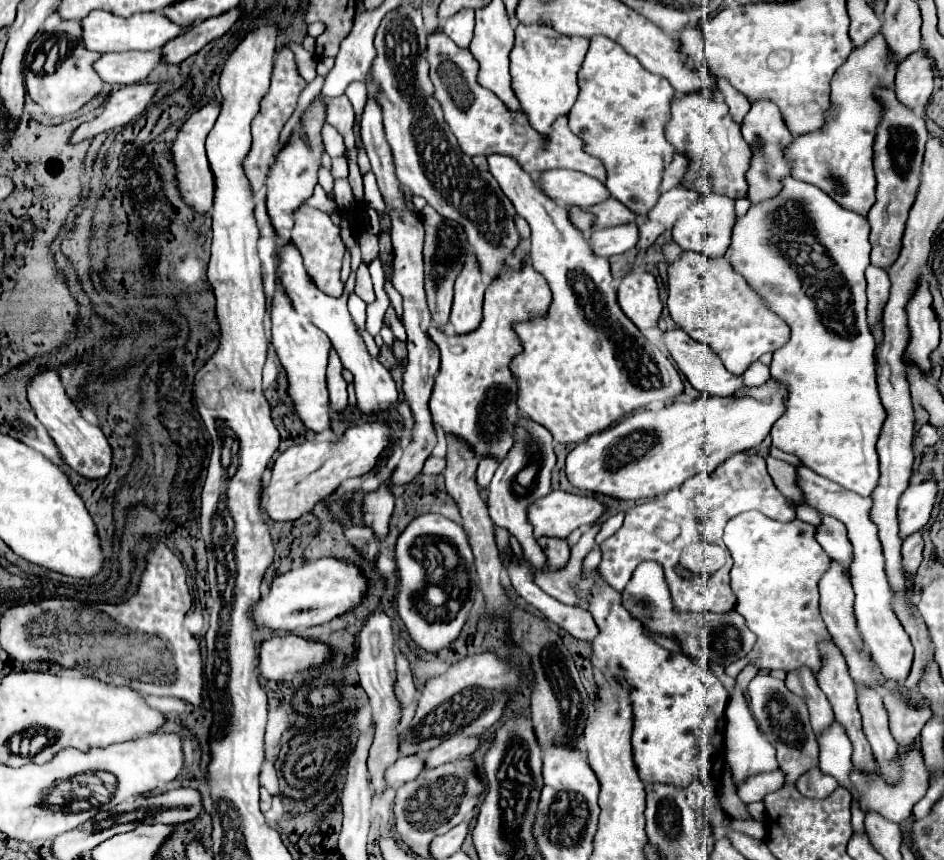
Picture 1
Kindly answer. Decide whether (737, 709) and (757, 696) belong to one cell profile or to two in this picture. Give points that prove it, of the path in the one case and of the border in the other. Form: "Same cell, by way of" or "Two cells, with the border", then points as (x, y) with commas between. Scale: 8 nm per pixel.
Two cells, with the border (762, 672), (752, 679), (748, 685), (746, 692), (747, 704), (762, 735), (774, 747), (779, 768)

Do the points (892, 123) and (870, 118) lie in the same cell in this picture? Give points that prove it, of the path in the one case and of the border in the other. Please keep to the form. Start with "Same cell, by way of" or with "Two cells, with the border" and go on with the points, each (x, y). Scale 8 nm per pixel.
Two cells, with the border (876, 201), (873, 146), (878, 127), (880, 127), (883, 114), (885, 113), (885, 105), (879, 100), (877, 92), (883, 88), (894, 89)

